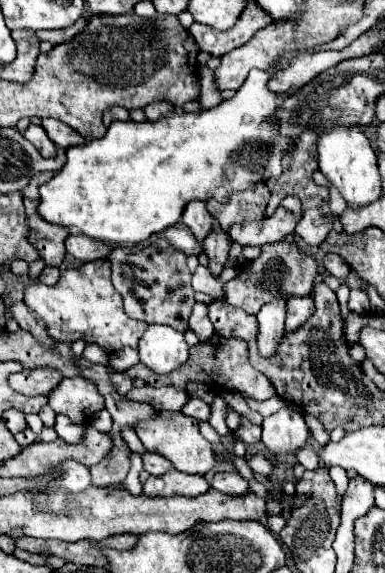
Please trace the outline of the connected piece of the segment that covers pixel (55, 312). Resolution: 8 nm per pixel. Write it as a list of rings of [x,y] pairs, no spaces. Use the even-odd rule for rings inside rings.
[[[106,259],[84,263],[78,269],[62,271],[62,277],[54,287],[44,283],[28,285],[24,293],[24,303],[46,323],[46,333],[54,341],[72,343],[76,339],[86,339],[88,343],[102,345],[110,353],[122,347],[136,349],[146,329],[146,323],[134,321],[124,313],[122,297],[112,287],[110,265]]]

